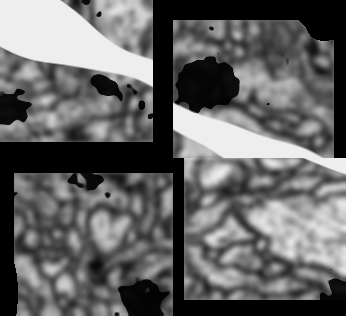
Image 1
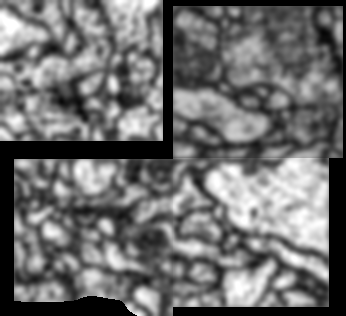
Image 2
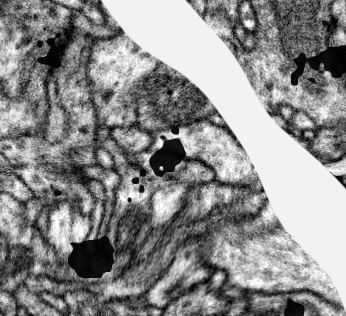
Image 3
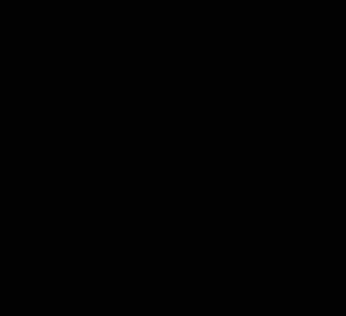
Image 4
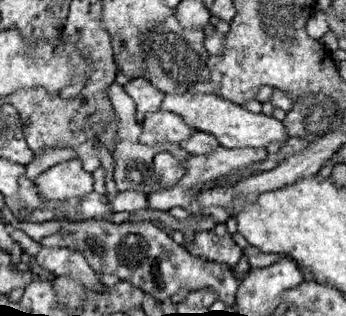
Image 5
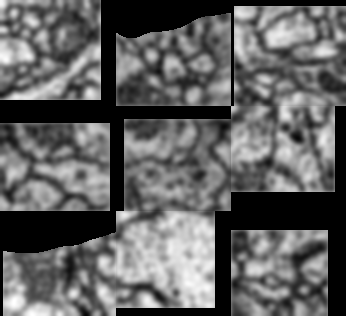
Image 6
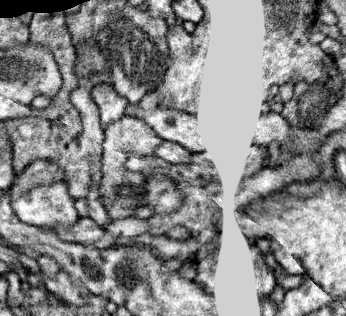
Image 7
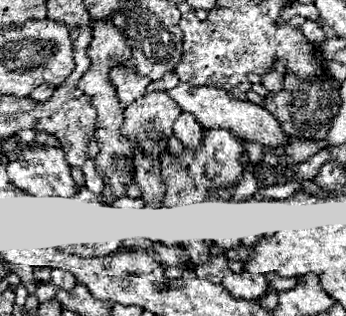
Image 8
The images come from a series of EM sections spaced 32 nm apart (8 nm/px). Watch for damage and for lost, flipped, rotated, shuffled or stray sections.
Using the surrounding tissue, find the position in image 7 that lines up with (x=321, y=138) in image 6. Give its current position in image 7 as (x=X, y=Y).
(x=75, y=23)

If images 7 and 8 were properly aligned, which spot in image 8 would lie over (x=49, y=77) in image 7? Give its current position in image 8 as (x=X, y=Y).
(x=59, y=62)

